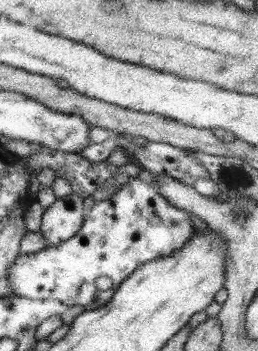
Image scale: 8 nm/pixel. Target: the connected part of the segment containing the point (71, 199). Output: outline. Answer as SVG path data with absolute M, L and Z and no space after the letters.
M69 193L55 201L45 209L41 217L39 233L43 236L45 244L57 246L69 240L81 227L82 198Z

